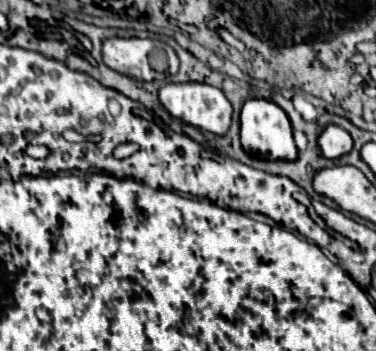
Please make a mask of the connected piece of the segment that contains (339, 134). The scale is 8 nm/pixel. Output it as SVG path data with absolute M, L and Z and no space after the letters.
M327 124L323 128L323 132L317 138L317 144L319 144L319 150L323 152L323 156L329 160L341 158L343 154L347 154L353 148L353 140L351 140L349 132L335 124Z

